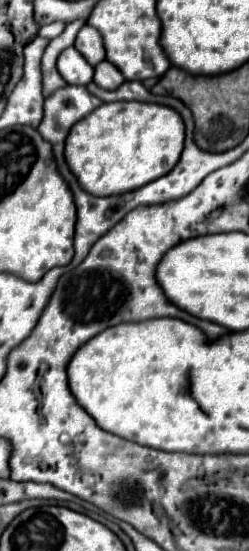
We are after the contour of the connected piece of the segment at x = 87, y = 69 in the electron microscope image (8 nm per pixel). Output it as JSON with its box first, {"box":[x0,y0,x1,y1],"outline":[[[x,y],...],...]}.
{"box":[58,46,94,84],"outline":[[[72,46],[66,48],[58,58],[58,72],[68,84],[90,84],[94,68],[84,60],[84,56]]]}

